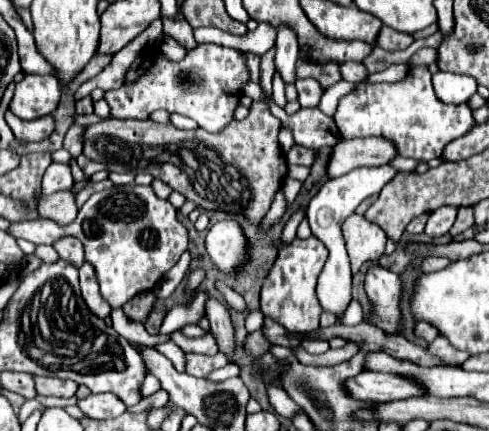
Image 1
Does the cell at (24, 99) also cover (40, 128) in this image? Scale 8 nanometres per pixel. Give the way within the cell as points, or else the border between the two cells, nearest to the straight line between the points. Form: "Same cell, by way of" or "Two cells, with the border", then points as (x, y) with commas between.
Two cells, with the border (8, 110), (11, 110), (13, 115), (20, 117), (23, 121), (32, 121), (33, 119), (40, 119), (51, 114)

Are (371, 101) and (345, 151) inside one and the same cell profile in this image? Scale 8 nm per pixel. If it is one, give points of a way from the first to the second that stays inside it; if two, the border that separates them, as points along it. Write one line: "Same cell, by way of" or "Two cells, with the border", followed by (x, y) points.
Two cells, with the border (343, 140), (367, 137), (386, 137), (387, 139), (390, 139), (392, 142), (395, 142), (395, 145), (398, 146), (400, 156)

